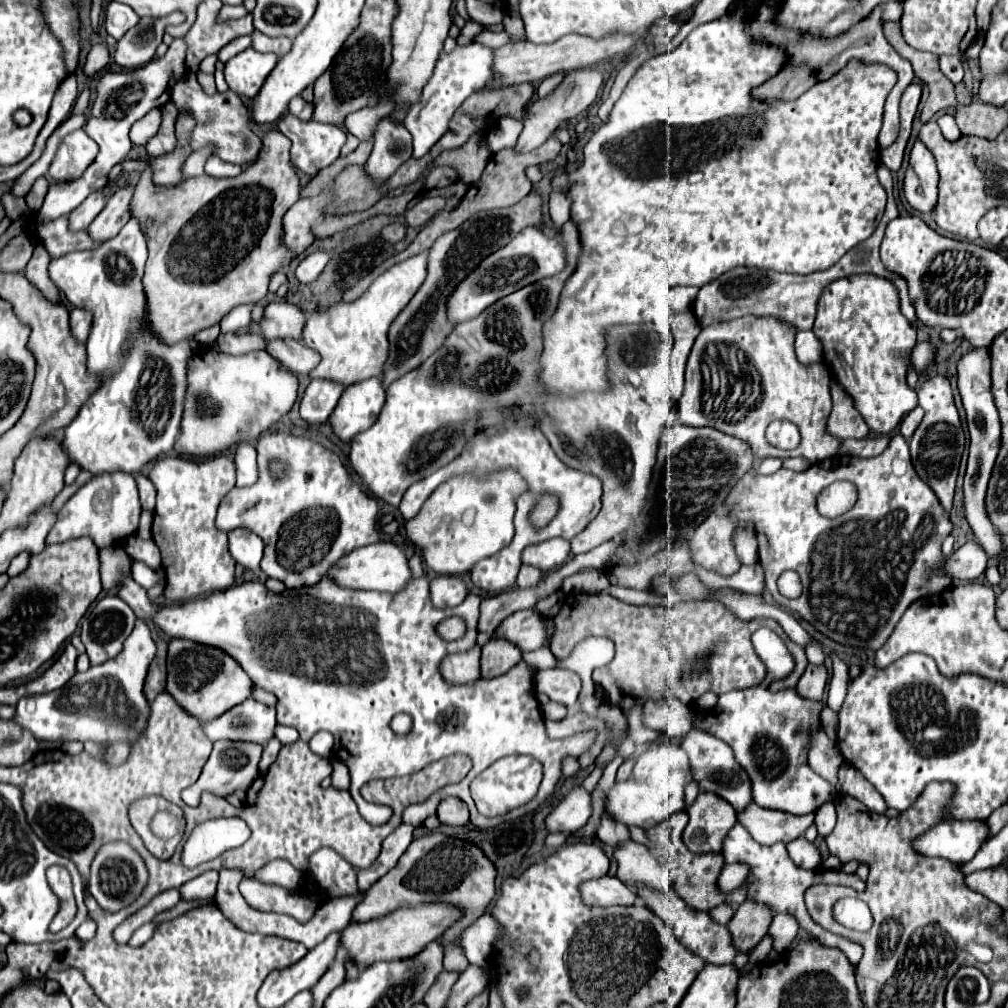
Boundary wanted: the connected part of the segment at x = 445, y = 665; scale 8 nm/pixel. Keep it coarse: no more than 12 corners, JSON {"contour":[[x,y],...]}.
{"contour":[[480,647],[446,655],[440,675],[452,685],[480,679]]}

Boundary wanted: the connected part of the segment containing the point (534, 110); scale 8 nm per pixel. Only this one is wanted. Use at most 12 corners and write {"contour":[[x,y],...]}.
{"contour":[[598,69],[566,73],[524,109],[516,149],[540,147],[596,101]]}

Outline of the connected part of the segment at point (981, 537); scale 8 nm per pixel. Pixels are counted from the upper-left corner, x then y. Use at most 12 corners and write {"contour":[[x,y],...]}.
{"contour":[[988,349],[958,361],[968,417],[964,475],[968,523],[988,555],[1002,543],[984,511],[1000,449],[1000,419],[990,393]]}

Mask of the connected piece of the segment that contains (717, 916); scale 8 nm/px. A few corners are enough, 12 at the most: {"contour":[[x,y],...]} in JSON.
{"contour":[[718,905],[710,917],[722,925],[730,921],[734,909]]}

